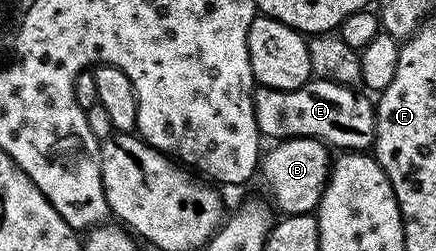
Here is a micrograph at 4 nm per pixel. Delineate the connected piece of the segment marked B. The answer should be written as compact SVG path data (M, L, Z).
M297 137L280 140L271 147L268 153L266 150L262 154L261 177L263 173L263 181L271 192L270 200L274 208L278 212L280 209L280 214L283 215L314 214L327 186L327 178L331 176L333 157L332 154L327 154L328 146L315 137Z

